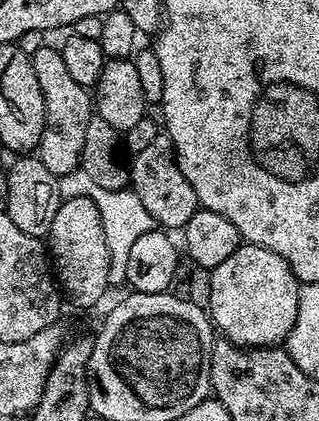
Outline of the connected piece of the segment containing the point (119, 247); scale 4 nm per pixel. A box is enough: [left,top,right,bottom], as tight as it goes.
[56,170,157,284]

